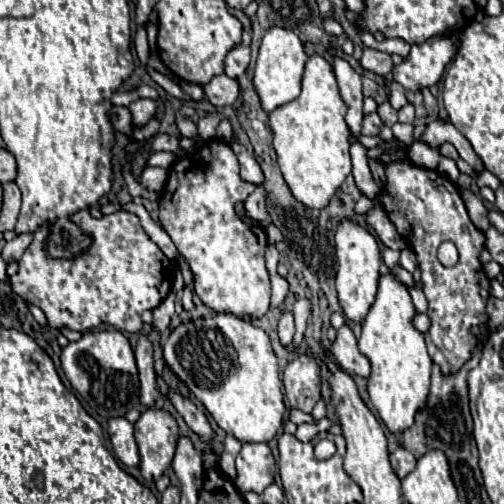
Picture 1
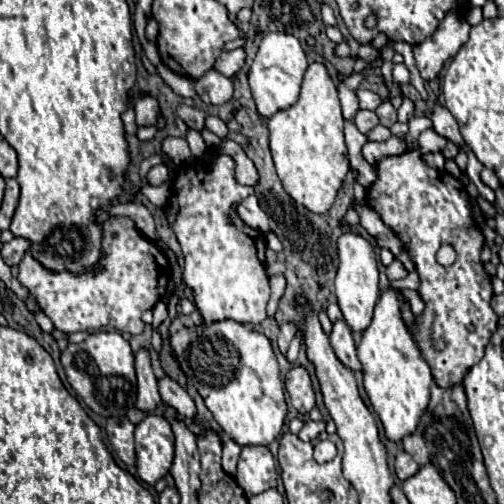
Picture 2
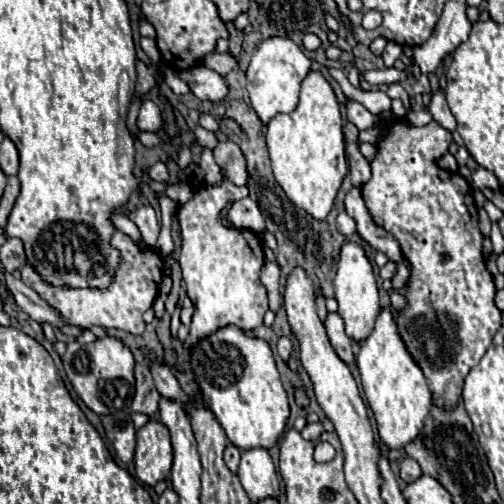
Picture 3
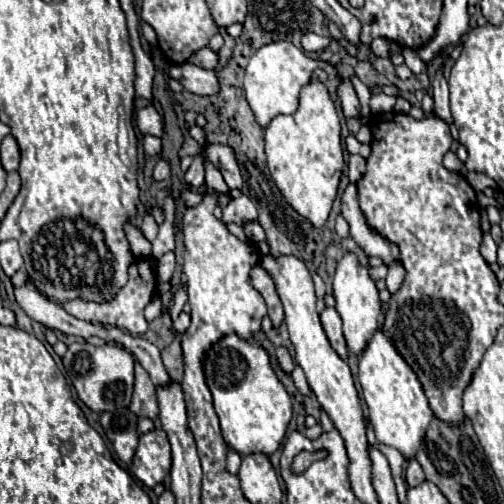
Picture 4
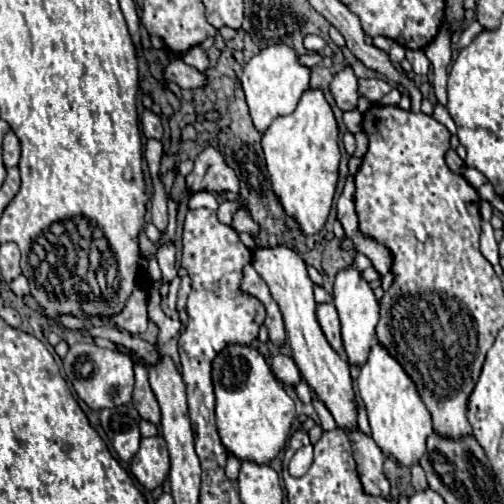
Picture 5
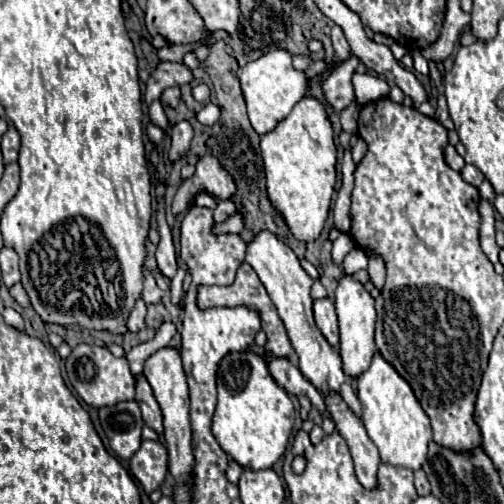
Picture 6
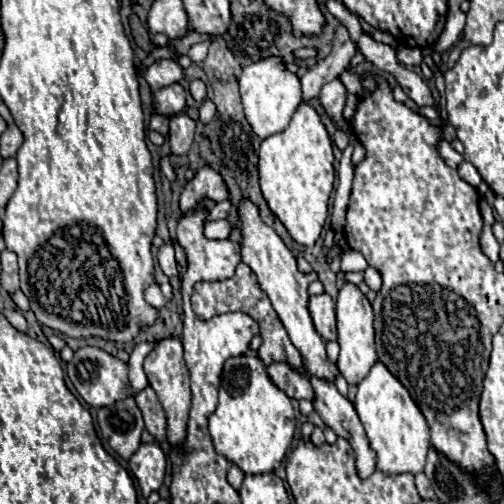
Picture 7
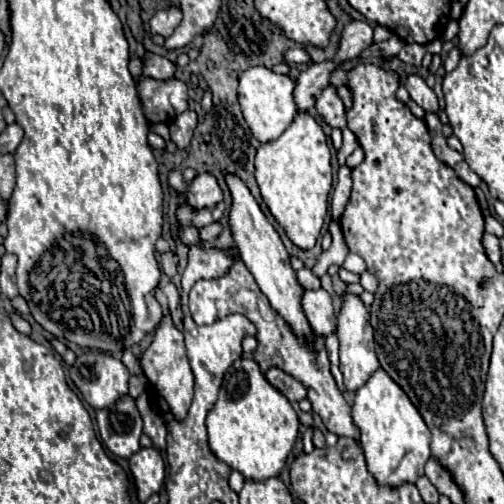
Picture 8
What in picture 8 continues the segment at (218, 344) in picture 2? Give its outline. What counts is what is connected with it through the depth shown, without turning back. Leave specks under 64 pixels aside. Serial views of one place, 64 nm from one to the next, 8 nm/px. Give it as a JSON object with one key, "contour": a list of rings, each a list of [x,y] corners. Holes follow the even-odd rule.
{"contour":[[[238,358],[224,374],[218,402],[206,418],[210,450],[246,480],[278,476],[298,436],[298,416],[288,398],[268,384],[254,358]]]}

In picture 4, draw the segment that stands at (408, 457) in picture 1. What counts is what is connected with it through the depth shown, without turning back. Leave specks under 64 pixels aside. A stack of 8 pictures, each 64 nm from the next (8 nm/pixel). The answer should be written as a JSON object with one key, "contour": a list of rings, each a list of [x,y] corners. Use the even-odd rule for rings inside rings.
{"contour":[[[408,460],[404,474],[406,474],[408,486],[418,486],[420,482],[424,482],[424,472],[422,472],[422,468],[420,468],[420,464],[416,460]]]}

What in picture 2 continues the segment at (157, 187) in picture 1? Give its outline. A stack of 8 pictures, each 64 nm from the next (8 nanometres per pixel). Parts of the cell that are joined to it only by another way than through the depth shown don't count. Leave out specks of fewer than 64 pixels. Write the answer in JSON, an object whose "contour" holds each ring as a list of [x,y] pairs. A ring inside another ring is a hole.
{"contour":[[[164,164],[152,166],[150,172],[146,174],[146,180],[148,180],[148,184],[152,184],[152,186],[162,186],[166,180],[170,180],[168,166],[164,166]]]}

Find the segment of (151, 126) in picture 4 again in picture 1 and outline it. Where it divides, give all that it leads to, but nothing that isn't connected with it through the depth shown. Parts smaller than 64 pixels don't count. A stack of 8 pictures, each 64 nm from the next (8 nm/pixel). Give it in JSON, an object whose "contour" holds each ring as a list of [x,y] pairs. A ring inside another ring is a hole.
{"contour":[[[138,98],[128,106],[132,114],[132,124],[134,126],[144,126],[154,114],[156,114],[156,102],[150,98]]]}

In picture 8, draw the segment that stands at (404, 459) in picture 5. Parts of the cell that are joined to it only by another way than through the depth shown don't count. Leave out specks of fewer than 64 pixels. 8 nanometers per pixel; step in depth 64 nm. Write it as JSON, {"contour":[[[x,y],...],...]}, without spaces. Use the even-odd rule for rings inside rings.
{"contour":[[[378,368],[368,382],[356,390],[352,414],[360,428],[366,466],[380,484],[398,486],[402,482],[414,482],[424,474],[424,464],[430,458],[430,430],[416,406],[408,400],[406,392],[382,368]]]}

